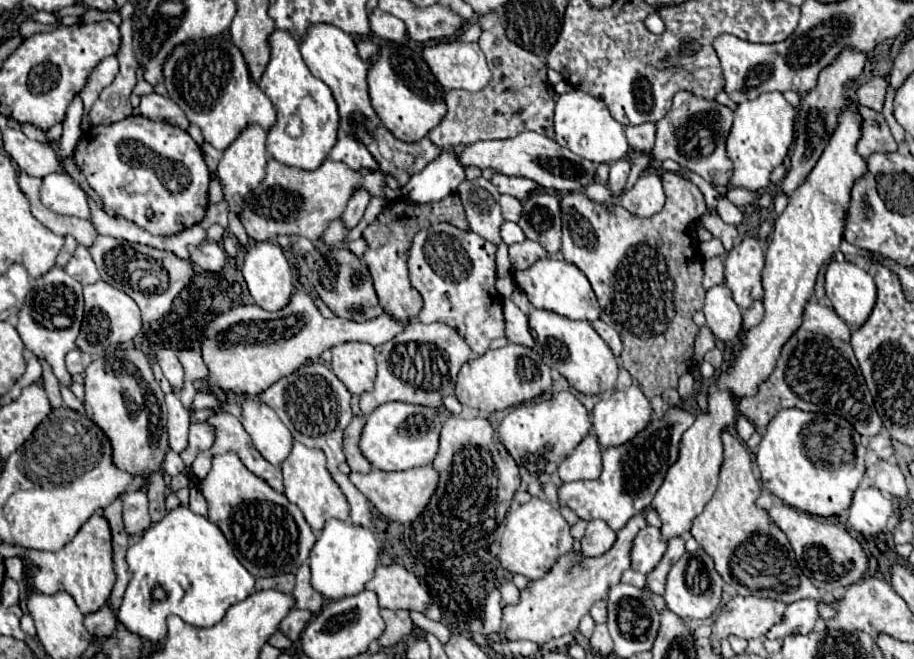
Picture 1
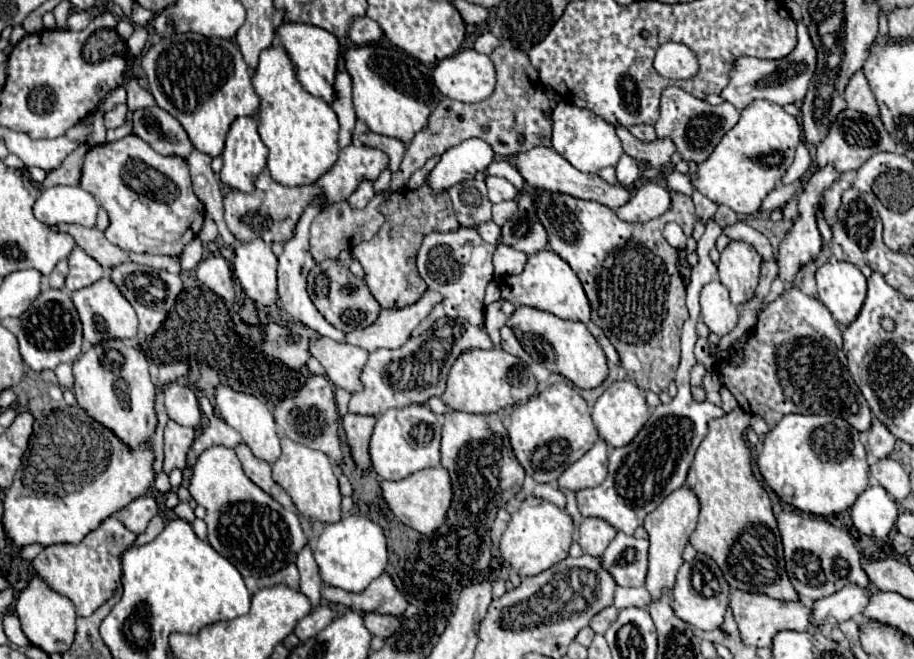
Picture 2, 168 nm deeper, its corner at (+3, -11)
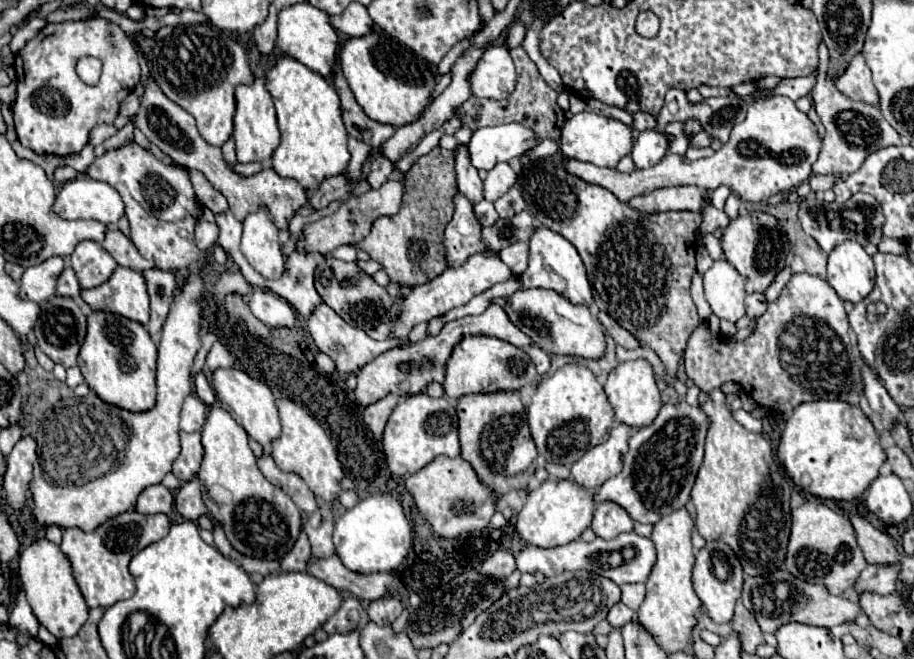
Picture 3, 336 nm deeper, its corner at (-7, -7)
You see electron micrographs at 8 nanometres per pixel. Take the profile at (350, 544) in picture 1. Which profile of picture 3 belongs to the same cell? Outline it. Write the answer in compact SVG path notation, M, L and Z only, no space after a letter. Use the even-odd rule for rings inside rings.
M371 494L357 502L335 522L333 544L343 564L353 572L391 572L395 570L411 550L413 526L405 516L405 510L391 494Z

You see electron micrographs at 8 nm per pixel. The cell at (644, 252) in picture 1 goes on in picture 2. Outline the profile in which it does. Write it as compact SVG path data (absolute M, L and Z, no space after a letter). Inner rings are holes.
M527 188L533 196L539 220L543 222L549 234L549 246L555 254L559 254L579 276L585 294L591 302L591 308L599 316L599 328L617 348L621 358L621 366L627 376L641 388L651 390L655 394L665 392L669 384L675 380L675 372L679 368L679 338L683 322L689 320L689 312L685 306L685 284L677 266L677 250L669 246L663 238L663 228L667 222L677 222L683 226L683 232L691 234L695 226L695 206L693 200L681 192L671 190L671 208L663 216L649 222L623 222L615 216L613 210L599 202L579 200L567 194L549 194L545 190Z

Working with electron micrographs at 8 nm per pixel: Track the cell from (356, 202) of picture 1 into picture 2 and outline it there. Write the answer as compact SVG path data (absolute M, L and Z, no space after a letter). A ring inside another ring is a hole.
M365 180L365 182L361 182L359 184L359 188L349 196L349 206L351 208L365 208L365 204L369 204L369 200L375 196L375 192L373 192L373 184L369 182L369 180Z

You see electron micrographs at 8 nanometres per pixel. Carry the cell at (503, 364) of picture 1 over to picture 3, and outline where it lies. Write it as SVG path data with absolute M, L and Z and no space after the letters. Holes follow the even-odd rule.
M463 336L455 344L445 370L443 390L451 398L461 398L475 392L495 392L495 390L519 390L533 382L537 376L535 364L525 354L525 350L491 336Z

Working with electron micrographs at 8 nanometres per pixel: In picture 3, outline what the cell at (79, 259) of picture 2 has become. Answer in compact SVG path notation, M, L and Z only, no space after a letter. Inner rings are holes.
M93 240L79 242L69 262L77 274L81 288L87 288L87 290L107 282L113 270L117 268L117 262L113 260L113 256L99 242L93 242Z

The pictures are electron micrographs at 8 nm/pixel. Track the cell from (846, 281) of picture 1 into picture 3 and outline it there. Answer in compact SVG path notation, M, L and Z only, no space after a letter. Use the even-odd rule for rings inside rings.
M855 240L837 244L827 258L827 282L841 300L859 302L875 286L875 270L871 256Z

